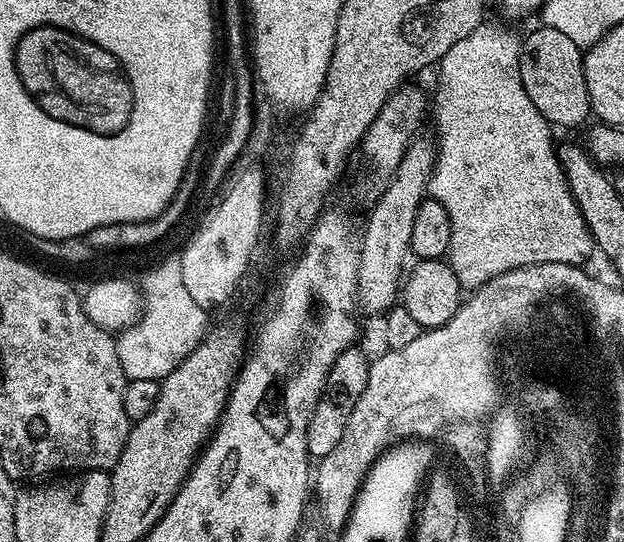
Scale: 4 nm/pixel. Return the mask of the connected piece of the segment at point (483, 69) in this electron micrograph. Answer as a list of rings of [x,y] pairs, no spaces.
[[[482,23],[467,39],[459,39],[455,47],[451,47],[446,53],[442,53],[437,72],[437,94],[431,97],[431,115],[437,124],[437,137],[441,142],[436,142],[436,161],[429,177],[428,196],[438,201],[449,220],[449,251],[447,260],[451,271],[455,271],[458,283],[466,290],[475,291],[483,283],[495,279],[495,275],[503,275],[503,271],[511,271],[515,267],[527,267],[528,265],[542,265],[543,263],[567,263],[568,265],[584,266],[585,260],[595,253],[593,236],[567,187],[565,170],[557,159],[557,149],[553,145],[553,133],[549,122],[535,111],[535,103],[527,99],[527,91],[523,91],[523,79],[519,79],[519,55],[521,54],[522,38],[517,37],[513,29],[504,29],[501,25],[489,25]]]

